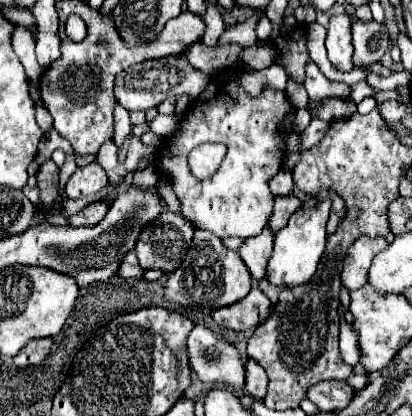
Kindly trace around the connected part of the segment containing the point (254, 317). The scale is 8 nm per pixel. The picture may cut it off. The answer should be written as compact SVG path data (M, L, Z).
M253 287L247 297L237 301L237 305L227 305L225 309L215 309L211 313L213 321L231 331L247 331L255 325L261 325L271 313L271 301Z

